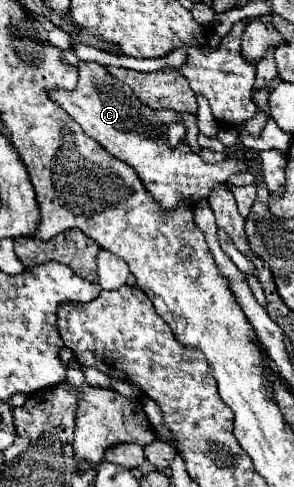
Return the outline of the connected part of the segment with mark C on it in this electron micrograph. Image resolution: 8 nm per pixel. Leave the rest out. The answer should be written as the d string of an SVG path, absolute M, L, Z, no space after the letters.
M79 62L79 84L75 90L51 90L49 96L59 104L85 132L95 138L109 154L133 166L143 180L145 188L155 196L155 200L163 208L175 208L179 198L183 196L189 204L197 204L199 200L211 194L215 184L227 182L227 178L235 172L243 172L249 168L243 160L225 158L219 164L207 164L199 154L191 152L187 144L177 148L167 146L165 124L155 118L155 112L139 102L139 98L131 92L131 88L111 76L105 66L97 62Z

